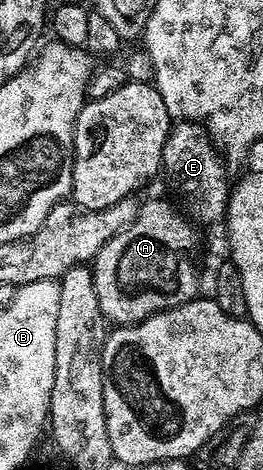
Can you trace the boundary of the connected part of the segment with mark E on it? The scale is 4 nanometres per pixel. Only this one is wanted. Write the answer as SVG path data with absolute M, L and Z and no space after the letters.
M181 121L172 126L164 142L161 168L179 195L180 206L188 218L217 224L224 220L231 190L227 181L228 170L208 132L200 124Z

